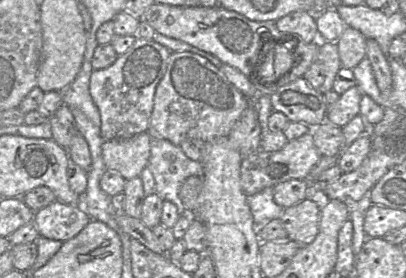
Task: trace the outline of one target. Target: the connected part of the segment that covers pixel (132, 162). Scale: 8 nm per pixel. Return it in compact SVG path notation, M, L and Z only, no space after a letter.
M147 132L103 141L102 158L106 169L117 171L126 180L140 176L148 164L150 142L151 137Z

